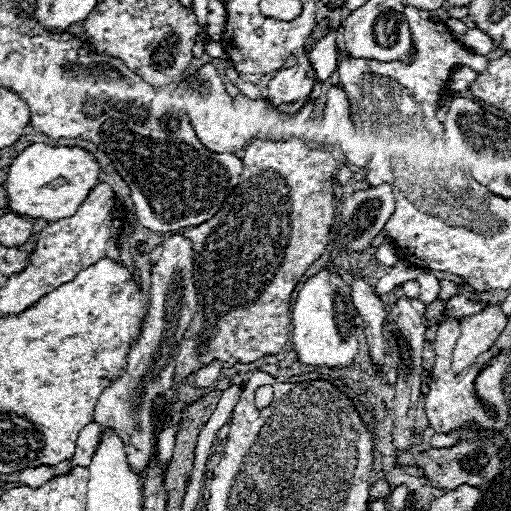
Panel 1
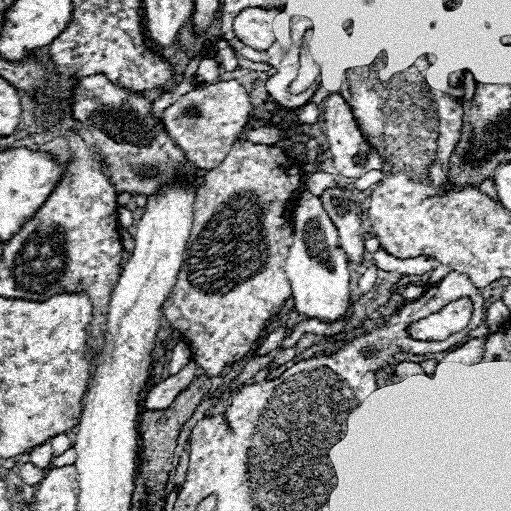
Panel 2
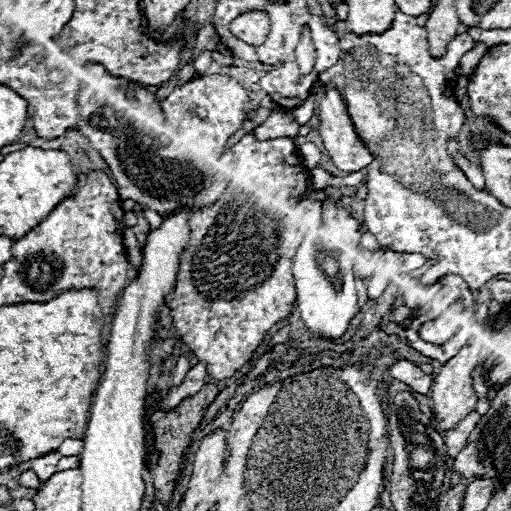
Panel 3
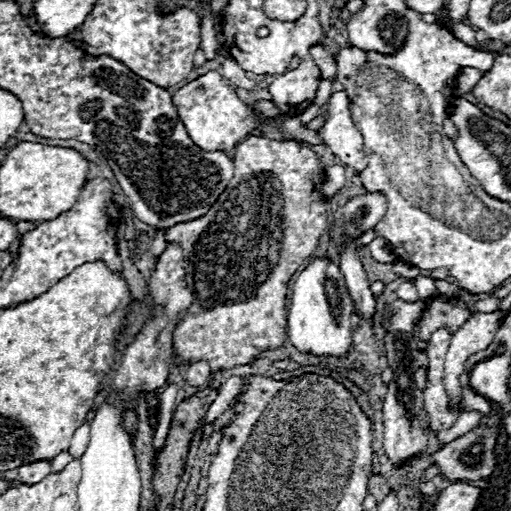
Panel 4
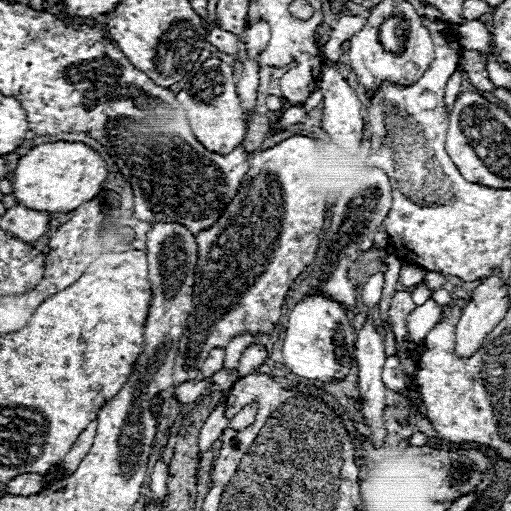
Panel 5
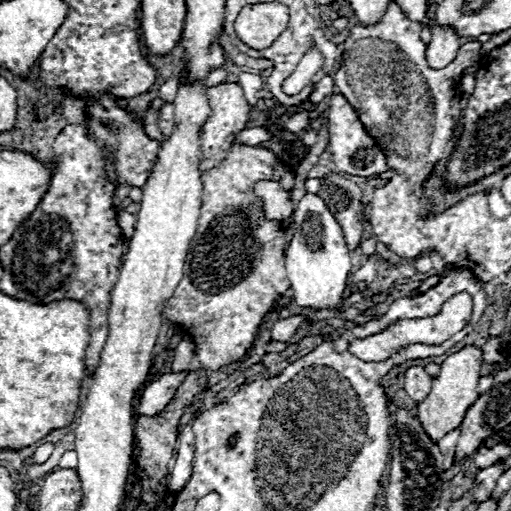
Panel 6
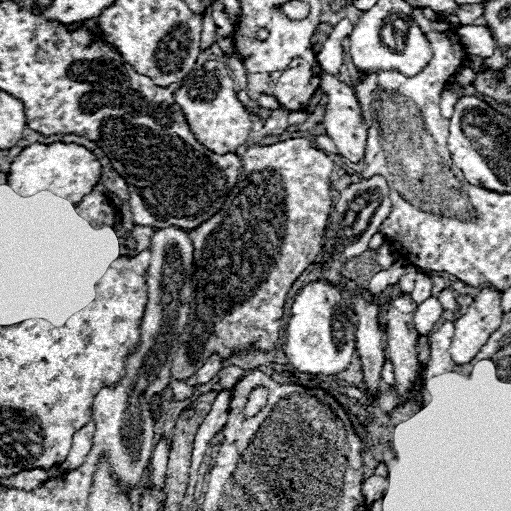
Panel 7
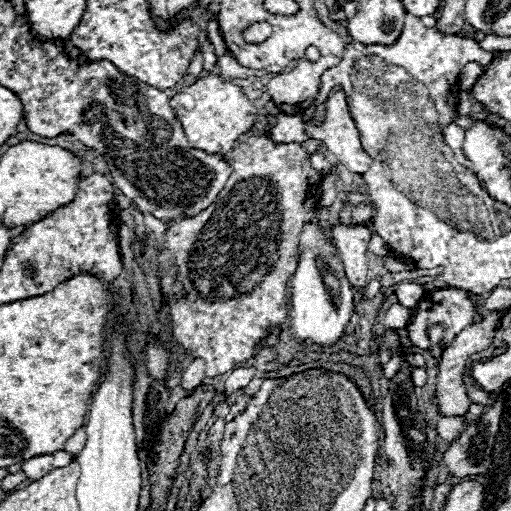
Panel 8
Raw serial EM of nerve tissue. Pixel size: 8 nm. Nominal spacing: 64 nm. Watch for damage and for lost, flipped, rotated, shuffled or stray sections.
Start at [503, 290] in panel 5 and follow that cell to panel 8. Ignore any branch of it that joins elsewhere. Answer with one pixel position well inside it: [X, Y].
[453, 400]

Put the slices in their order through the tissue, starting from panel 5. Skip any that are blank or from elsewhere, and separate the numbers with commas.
5, 7, 1, 4, 8, 3, 2, 6

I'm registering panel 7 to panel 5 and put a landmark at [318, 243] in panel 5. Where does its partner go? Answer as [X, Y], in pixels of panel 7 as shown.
[318, 243]

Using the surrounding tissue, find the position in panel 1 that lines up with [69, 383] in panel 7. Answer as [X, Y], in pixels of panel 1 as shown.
[74, 384]

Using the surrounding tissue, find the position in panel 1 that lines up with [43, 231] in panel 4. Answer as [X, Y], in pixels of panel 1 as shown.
[48, 232]

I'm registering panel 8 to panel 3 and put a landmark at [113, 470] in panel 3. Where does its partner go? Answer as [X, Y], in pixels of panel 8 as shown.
[108, 466]

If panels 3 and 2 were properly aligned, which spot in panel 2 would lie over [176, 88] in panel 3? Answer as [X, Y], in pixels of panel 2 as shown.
[181, 92]

